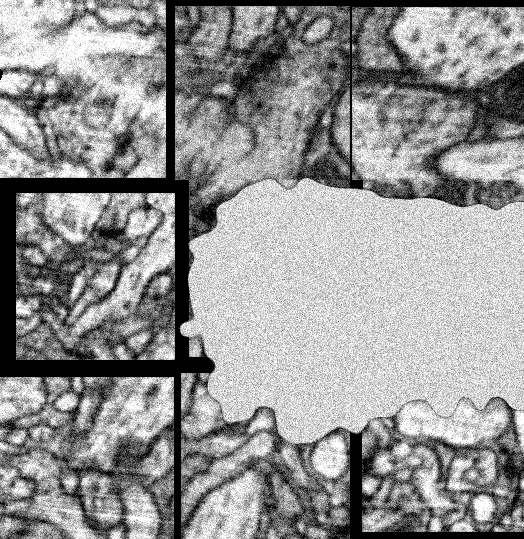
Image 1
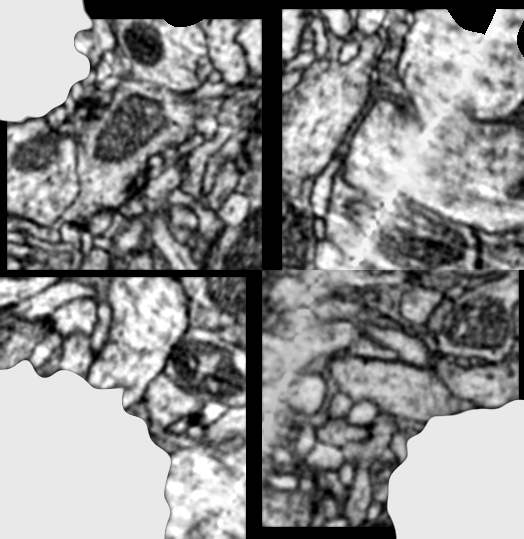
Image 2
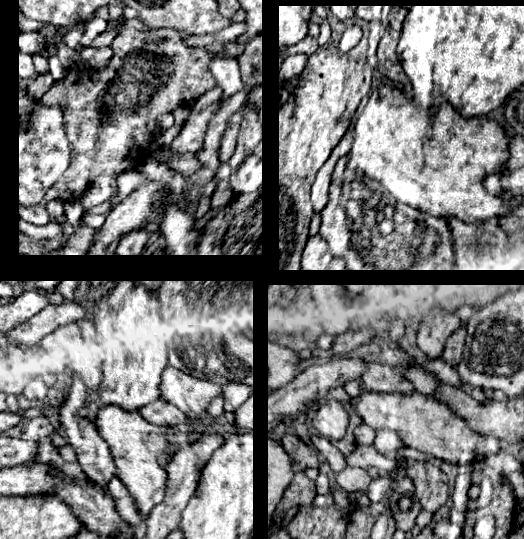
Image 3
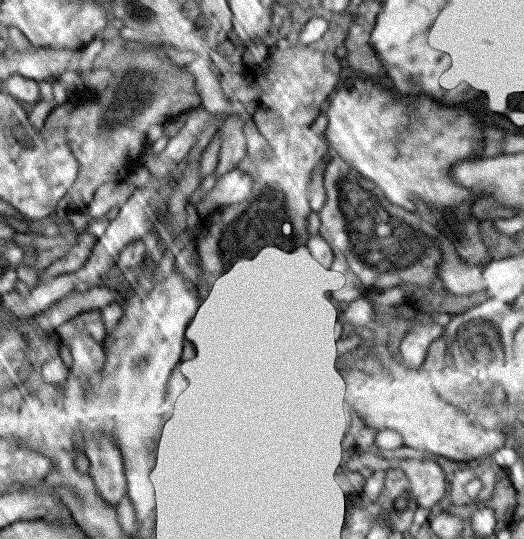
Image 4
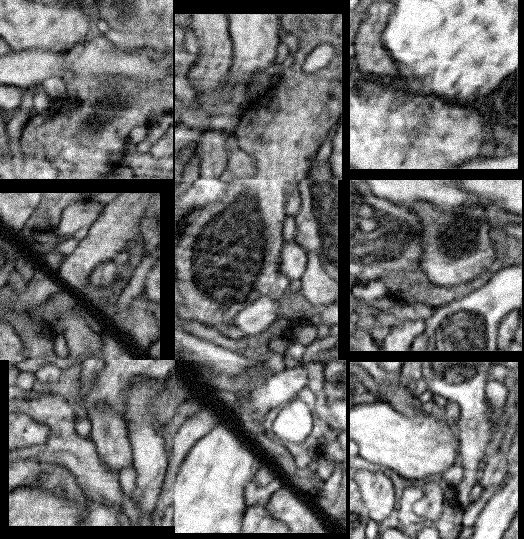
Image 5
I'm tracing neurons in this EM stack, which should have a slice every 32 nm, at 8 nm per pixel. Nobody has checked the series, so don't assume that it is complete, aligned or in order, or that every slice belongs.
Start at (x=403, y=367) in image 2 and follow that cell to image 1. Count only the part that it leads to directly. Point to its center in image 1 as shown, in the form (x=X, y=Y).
(x=465, y=414)

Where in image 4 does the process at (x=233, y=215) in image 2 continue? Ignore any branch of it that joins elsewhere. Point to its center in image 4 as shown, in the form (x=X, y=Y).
(x=235, y=186)

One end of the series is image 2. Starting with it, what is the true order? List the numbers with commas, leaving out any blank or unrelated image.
2, 3, 4, 5, 1

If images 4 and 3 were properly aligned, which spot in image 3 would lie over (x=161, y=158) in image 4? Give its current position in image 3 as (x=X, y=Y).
(x=174, y=147)

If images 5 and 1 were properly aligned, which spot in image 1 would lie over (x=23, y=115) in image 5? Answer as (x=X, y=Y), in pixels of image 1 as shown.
(x=35, y=97)

